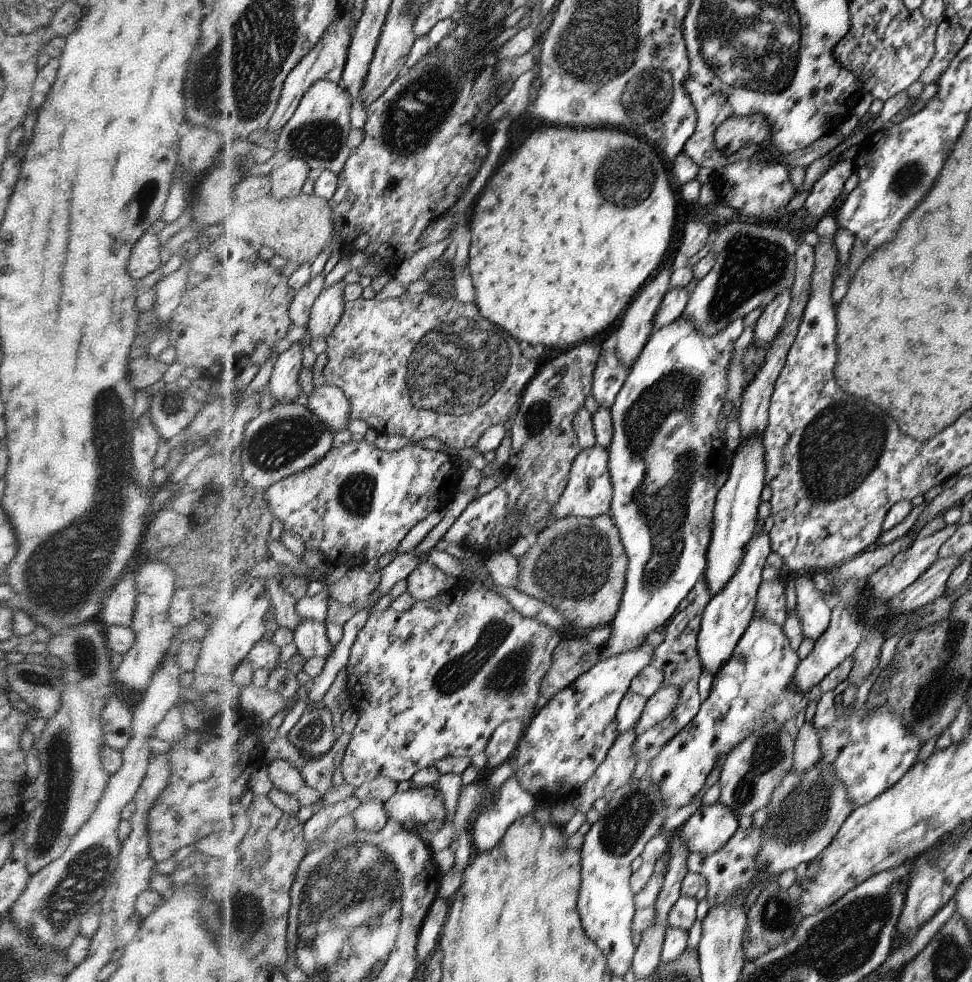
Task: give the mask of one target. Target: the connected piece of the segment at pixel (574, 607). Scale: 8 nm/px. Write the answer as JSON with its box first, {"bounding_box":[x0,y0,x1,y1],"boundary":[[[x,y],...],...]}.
{"bounding_box":[516,512,629,636],"boundary":[[[610,512],[594,519],[569,516],[554,520],[537,534],[528,551],[516,560],[519,566],[516,590],[540,599],[564,614],[565,624],[572,626],[572,630],[577,632],[576,636],[585,636],[596,627],[610,626],[616,618],[625,594],[629,555],[625,544],[622,544],[621,531]]]}

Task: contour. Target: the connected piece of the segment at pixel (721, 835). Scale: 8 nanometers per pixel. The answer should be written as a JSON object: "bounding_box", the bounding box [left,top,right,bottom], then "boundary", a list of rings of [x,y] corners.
{"bounding_box":[683,802,739,855],"boundary":[[[718,802],[698,808],[683,826],[683,841],[689,852],[708,855],[724,846],[739,829],[738,816],[726,805]]]}

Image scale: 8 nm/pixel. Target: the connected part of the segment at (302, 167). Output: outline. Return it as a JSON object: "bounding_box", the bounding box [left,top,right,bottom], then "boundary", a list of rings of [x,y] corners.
{"bounding_box":[271,158,311,198],"boundary":[[[292,158],[284,166],[271,172],[274,196],[281,198],[297,197],[303,194],[308,182],[311,166],[304,159]]]}

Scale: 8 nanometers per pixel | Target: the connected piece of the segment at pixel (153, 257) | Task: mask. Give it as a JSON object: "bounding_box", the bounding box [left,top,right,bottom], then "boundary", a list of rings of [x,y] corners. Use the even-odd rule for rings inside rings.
{"bounding_box":[128,233,163,281],"boundary":[[[156,233],[144,234],[132,250],[128,274],[141,281],[145,276],[158,270],[163,265],[160,261],[160,246]]]}

